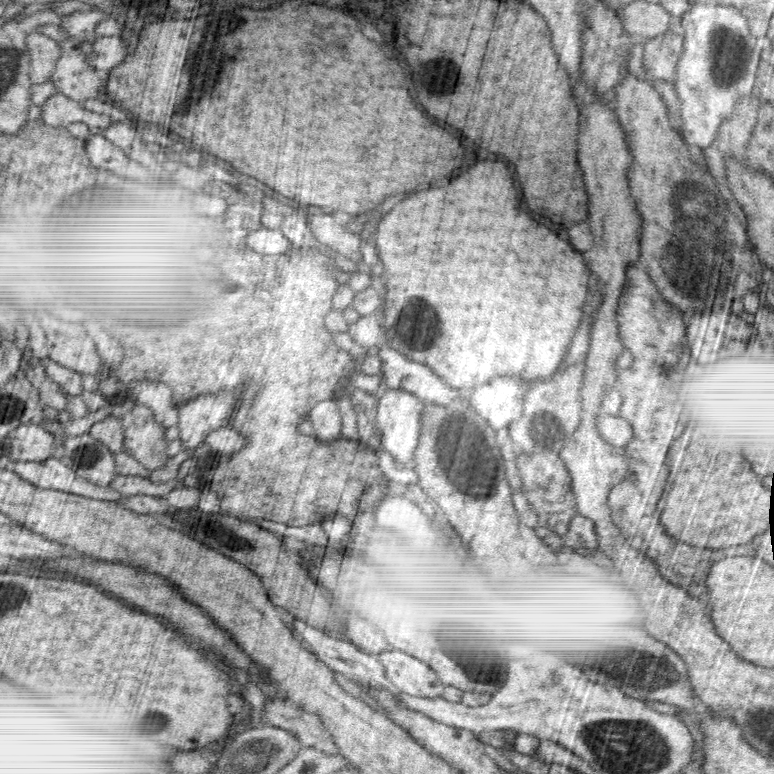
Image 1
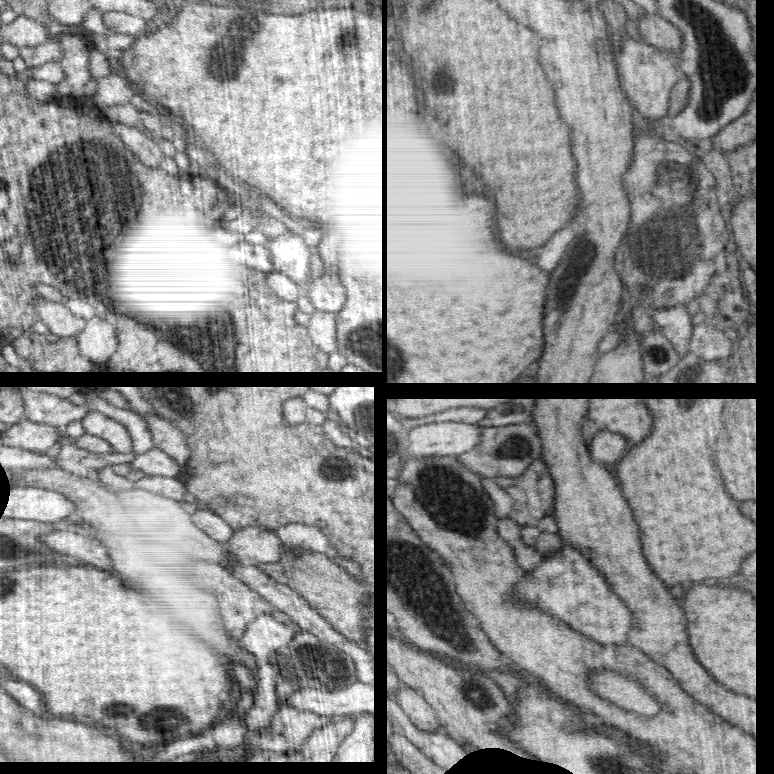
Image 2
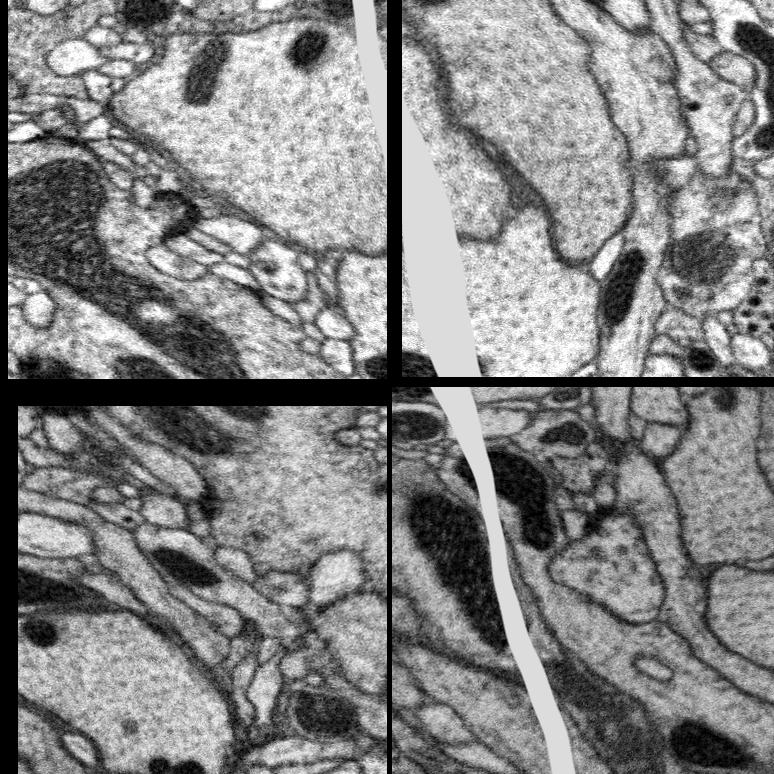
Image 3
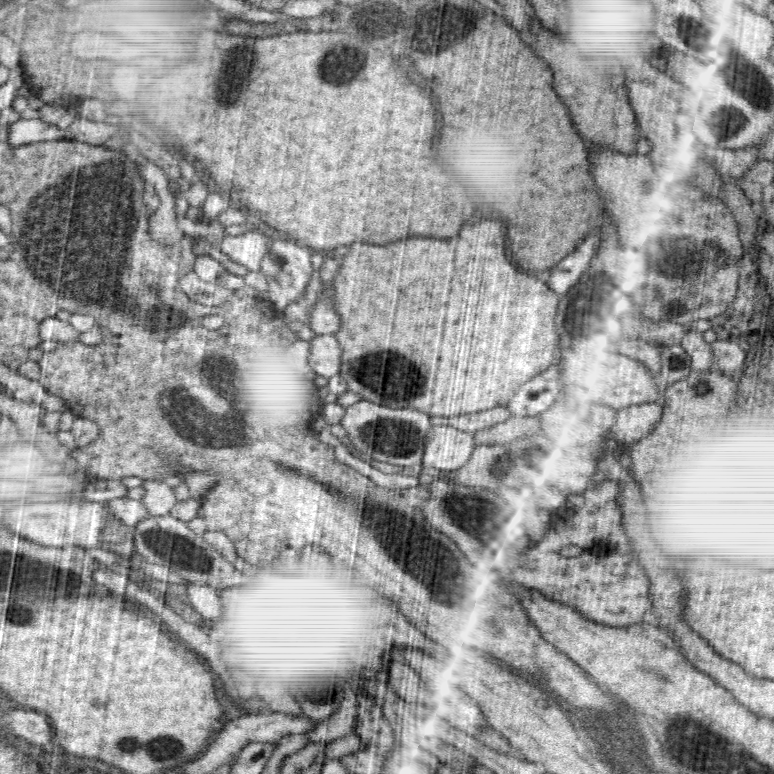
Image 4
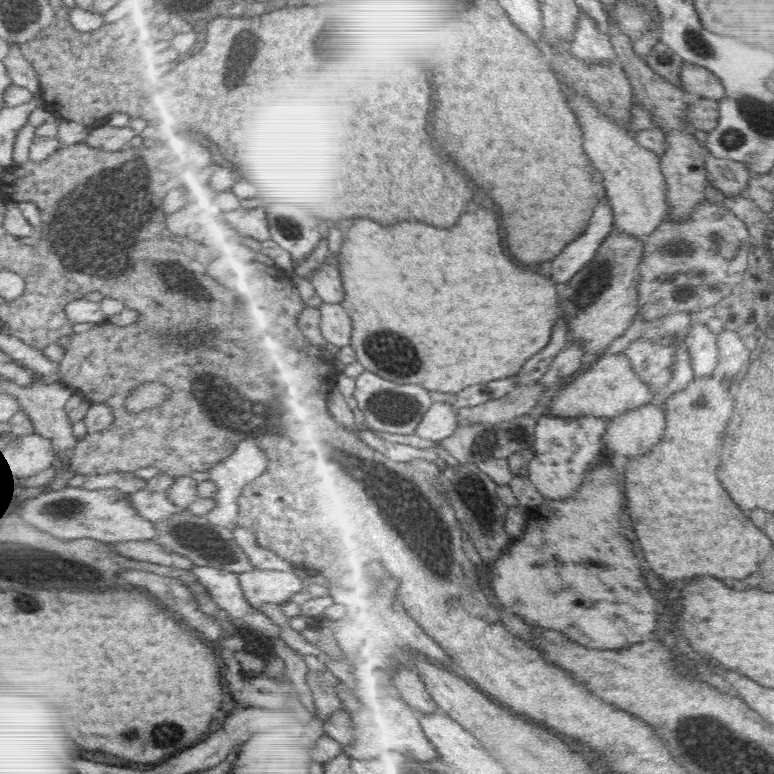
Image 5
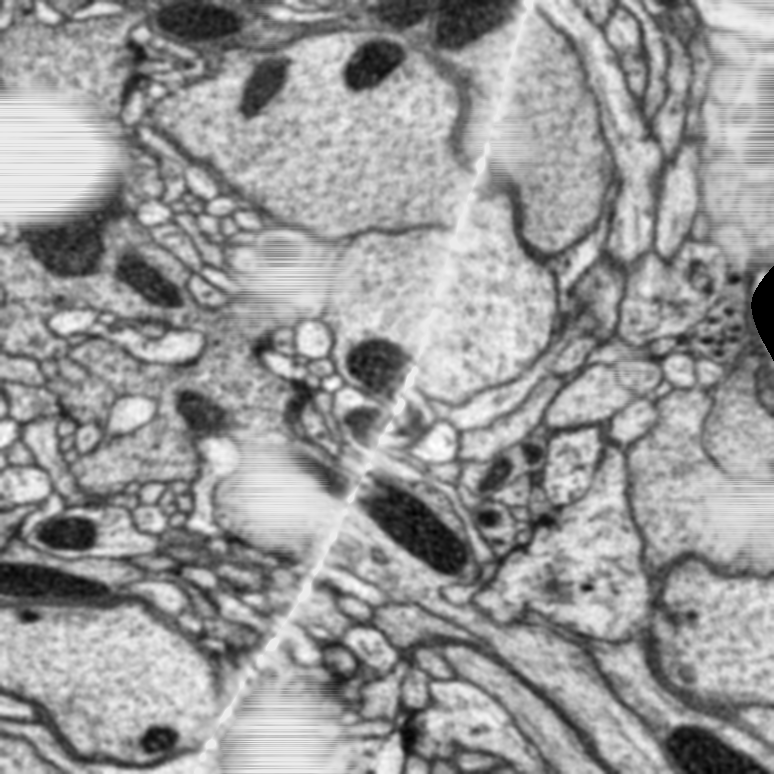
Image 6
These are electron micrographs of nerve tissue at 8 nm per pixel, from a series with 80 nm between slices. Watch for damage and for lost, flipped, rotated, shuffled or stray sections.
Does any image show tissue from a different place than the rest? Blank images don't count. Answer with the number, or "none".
none

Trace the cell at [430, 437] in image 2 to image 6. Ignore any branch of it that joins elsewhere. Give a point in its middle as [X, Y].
[441, 444]

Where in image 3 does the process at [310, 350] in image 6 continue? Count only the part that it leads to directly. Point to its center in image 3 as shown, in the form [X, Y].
[338, 355]

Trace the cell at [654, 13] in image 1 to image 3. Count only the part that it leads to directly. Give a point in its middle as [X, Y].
[735, 69]

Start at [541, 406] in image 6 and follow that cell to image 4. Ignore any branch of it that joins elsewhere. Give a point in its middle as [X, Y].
[516, 427]

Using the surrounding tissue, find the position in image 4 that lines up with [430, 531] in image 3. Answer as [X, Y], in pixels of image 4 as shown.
[408, 560]

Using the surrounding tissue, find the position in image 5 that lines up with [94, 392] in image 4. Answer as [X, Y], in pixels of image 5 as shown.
[116, 378]

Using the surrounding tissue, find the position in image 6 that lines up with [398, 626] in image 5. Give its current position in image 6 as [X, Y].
[406, 609]

